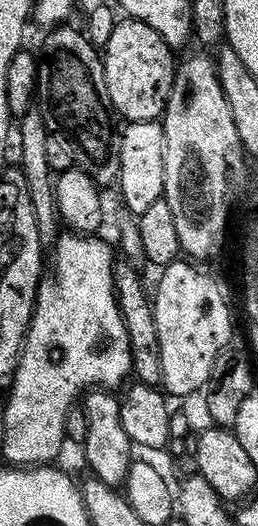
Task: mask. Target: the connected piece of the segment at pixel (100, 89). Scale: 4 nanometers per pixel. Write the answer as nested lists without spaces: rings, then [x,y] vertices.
[[[60,26],[57,28],[50,29],[46,33],[47,36],[43,40],[43,56],[41,52],[41,63],[39,66],[39,86],[37,89],[37,106],[41,110],[41,114],[45,118],[45,122],[47,123],[47,131],[48,132],[60,132],[61,134],[65,134],[68,138],[75,142],[75,145],[79,147],[80,153],[84,157],[87,156],[91,160],[103,160],[107,156],[107,151],[112,151],[113,148],[113,136],[111,140],[111,116],[113,117],[113,112],[111,109],[111,99],[109,98],[109,90],[105,86],[105,70],[103,69],[103,57],[101,55],[100,49],[94,48],[94,46],[87,40],[86,35],[82,31],[79,32],[75,28],[71,28],[72,26]]]

